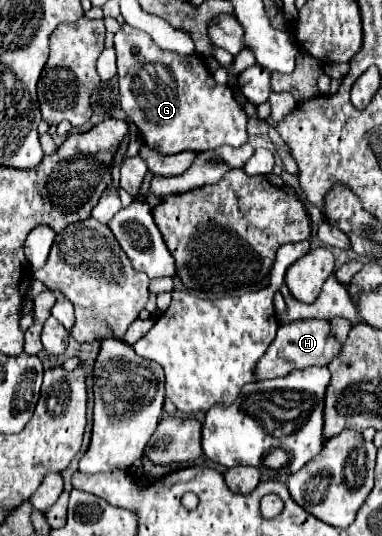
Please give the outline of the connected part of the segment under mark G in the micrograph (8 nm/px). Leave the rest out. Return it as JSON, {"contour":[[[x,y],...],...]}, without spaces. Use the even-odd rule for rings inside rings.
{"contour":[[[128,24],[114,36],[118,58],[120,104],[136,124],[144,144],[162,152],[178,154],[184,150],[214,150],[218,146],[242,146],[248,138],[246,112],[236,104],[230,86],[218,84],[206,70],[200,56],[182,56],[162,50],[154,40]]]}

